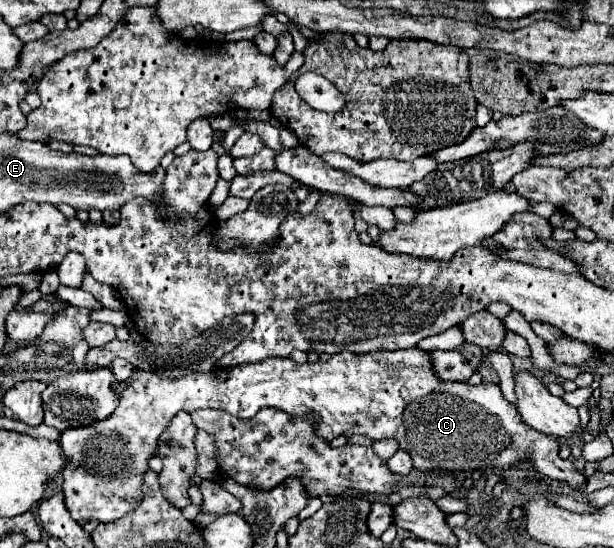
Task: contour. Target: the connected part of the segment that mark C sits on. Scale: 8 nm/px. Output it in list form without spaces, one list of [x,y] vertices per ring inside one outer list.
[[[419,348],[397,350],[397,352],[369,352],[369,354],[351,354],[341,352],[331,356],[329,362],[303,364],[297,366],[289,358],[267,358],[265,362],[231,366],[225,368],[225,380],[219,380],[215,370],[211,372],[187,372],[177,378],[161,378],[155,370],[133,368],[133,382],[115,382],[113,392],[119,396],[117,410],[99,422],[89,426],[69,428],[61,432],[61,448],[67,458],[63,468],[63,494],[65,506],[71,516],[79,520],[99,520],[113,522],[125,514],[133,514],[137,504],[143,498],[143,472],[149,470],[149,458],[155,454],[157,438],[167,428],[171,418],[179,412],[195,412],[201,408],[213,408],[229,412],[235,418],[247,420],[253,418],[261,408],[277,408],[293,416],[309,418],[311,412],[321,420],[317,422],[317,436],[331,442],[337,436],[353,436],[363,434],[371,440],[393,438],[399,442],[403,450],[413,458],[413,466],[419,472],[485,472],[489,468],[509,468],[521,462],[529,462],[541,476],[553,480],[565,480],[571,488],[585,486],[585,476],[575,470],[575,466],[563,458],[559,458],[559,438],[549,438],[549,434],[541,434],[539,430],[529,428],[517,408],[505,400],[501,388],[491,382],[481,382],[471,386],[467,382],[441,382],[433,374],[433,362],[429,362],[429,354]]]

